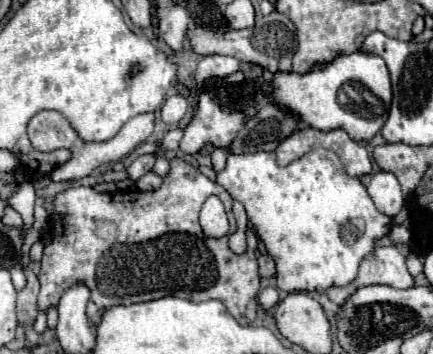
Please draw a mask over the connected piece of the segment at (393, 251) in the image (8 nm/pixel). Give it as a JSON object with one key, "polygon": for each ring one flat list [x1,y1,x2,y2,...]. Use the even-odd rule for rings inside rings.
{"polygon":[[376,246,362,262,358,276,348,286,328,288,328,298,342,304,356,288,370,284,386,284,392,288,412,288,414,278,406,270,406,258,398,246]]}

